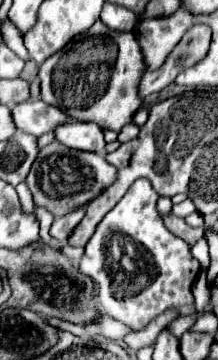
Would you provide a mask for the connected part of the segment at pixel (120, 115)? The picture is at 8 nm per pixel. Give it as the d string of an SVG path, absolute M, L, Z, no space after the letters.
M100 21L84 35L76 37L66 49L64 57L62 51L52 55L40 65L40 89L42 89L42 101L54 107L60 107L68 117L78 119L78 121L92 121L100 129L110 129L110 131L120 131L126 123L132 121L132 115L140 107L142 99L138 97L138 81L144 73L144 63L142 63L142 51L140 45L136 43L134 33L130 31L112 31L104 27Z

